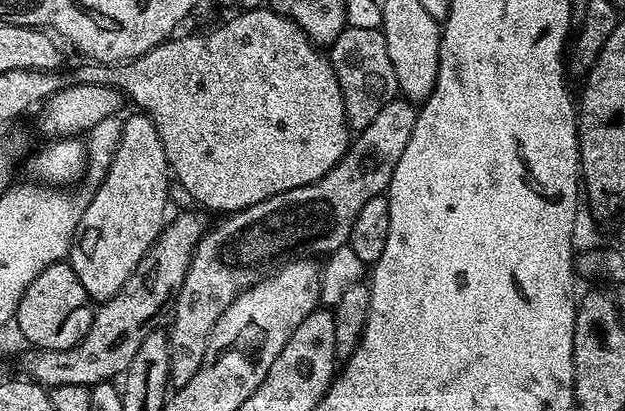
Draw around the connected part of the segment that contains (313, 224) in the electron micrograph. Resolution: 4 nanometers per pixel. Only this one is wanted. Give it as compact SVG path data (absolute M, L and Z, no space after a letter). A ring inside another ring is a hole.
M401 95L395 97L382 108L376 119L372 119L370 126L361 130L351 140L346 154L340 159L340 163L336 163L336 167L332 167L332 171L328 171L328 175L324 175L316 183L308 183L304 187L272 195L272 199L241 209L240 212L219 220L222 222L215 229L213 226L204 234L196 247L193 259L190 260L188 275L172 305L174 326L169 326L168 336L170 379L175 386L186 385L192 379L192 375L200 369L213 328L224 311L242 292L269 277L293 257L318 259L349 242L352 223L356 215L360 215L360 207L364 207L368 199L381 197L389 190L392 171L396 171L396 163L400 163L400 155L404 155L404 147L408 147L408 139L412 136L412 127L416 127L417 118L418 109L415 102L407 101Z

